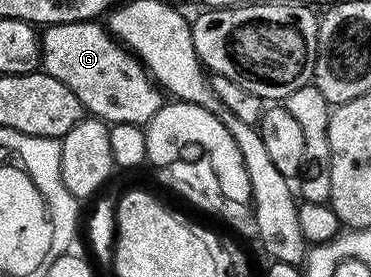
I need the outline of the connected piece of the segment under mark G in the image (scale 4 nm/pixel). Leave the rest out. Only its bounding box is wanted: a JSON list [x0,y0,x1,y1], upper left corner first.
[40,20,163,127]

